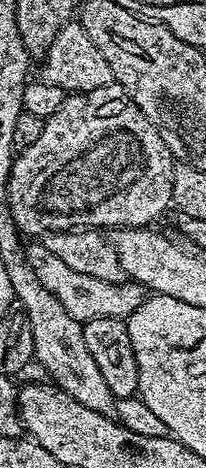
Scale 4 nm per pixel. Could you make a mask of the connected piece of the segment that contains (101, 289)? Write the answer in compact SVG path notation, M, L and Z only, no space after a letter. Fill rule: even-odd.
M42 244L28 245L25 253L27 263L33 268L37 280L41 280L41 284L45 288L49 288L49 292L53 292L53 296L57 296L57 300L61 300L61 304L65 308L65 312L69 312L69 316L73 316L81 323L98 318L126 320L132 312L141 308L145 290L137 282L130 280L110 282L109 280L97 280L97 276L85 276L85 272L76 272L73 268L69 268L69 264L57 260L57 256L53 256L53 252L49 252L49 248L45 248Z

